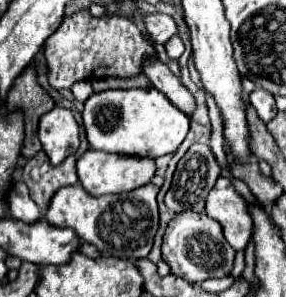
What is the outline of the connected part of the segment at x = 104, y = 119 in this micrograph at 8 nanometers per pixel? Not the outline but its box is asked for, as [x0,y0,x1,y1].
[82,89,190,159]

